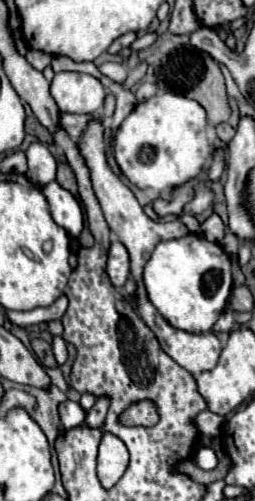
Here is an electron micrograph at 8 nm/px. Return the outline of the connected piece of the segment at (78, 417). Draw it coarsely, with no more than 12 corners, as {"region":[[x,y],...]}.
{"region":[[77,402],[59,404],[63,428],[83,424],[85,412]]}

